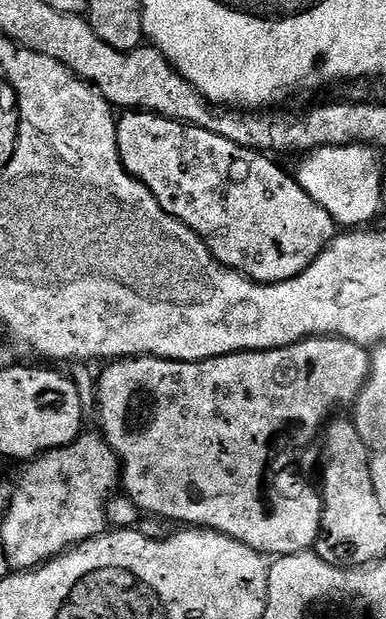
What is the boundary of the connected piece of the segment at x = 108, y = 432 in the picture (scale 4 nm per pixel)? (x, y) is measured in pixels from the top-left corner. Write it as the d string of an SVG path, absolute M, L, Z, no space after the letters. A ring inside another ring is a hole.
M325 336L323 338L303 338L289 346L280 346L277 350L242 350L239 354L227 354L217 358L207 358L201 362L175 362L169 358L154 358L151 356L137 356L112 360L100 374L100 383L96 386L96 402L100 405L100 426L104 438L110 448L120 457L120 472L122 475L123 493L128 493L128 498L140 510L148 514L157 514L160 518L169 518L176 524L187 524L192 528L206 530L219 530L220 533L246 544L261 556L283 556L285 554L302 554L315 547L317 538L320 537L320 521L324 511L324 500L321 491L311 486L302 475L296 474L299 468L300 454L296 450L304 450L308 442L317 441L318 435L325 429L326 423L337 413L339 406L351 407L368 379L370 354L367 349L344 338ZM280 453L276 466L284 470L280 478L284 482L292 482L288 486L288 494L283 494L278 487L272 486L267 490L264 487L264 477L268 474L268 465L272 457Z

